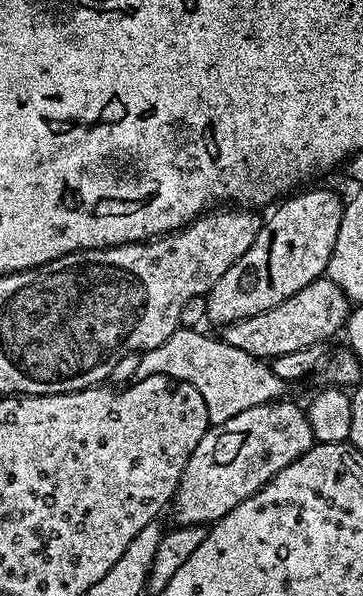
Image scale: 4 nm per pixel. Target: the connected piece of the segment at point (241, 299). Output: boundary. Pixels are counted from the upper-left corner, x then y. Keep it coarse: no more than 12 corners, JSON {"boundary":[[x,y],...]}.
{"boundary":[[286,196],[205,297],[217,327],[328,270],[342,198]]}

